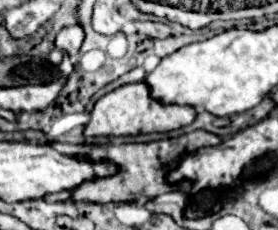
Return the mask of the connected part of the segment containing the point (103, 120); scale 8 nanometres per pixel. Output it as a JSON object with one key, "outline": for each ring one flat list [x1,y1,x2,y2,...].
{"outline":[[144,82,126,84,114,92,102,96,92,112,90,122,84,126,84,136,134,136,134,134,152,134,152,132,170,132,188,126,196,118,194,108,190,106,164,106,148,96]]}

